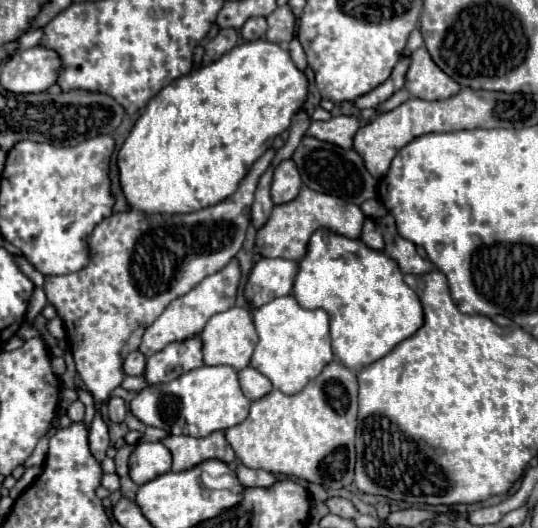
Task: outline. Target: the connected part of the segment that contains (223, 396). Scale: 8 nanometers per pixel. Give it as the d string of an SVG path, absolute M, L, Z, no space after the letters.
M228 365L218 367L198 367L182 377L164 383L150 385L142 389L130 403L130 411L144 425L164 429L170 435L190 435L190 437L206 437L212 431L224 431L242 423L248 417L250 401L244 397L238 373Z

